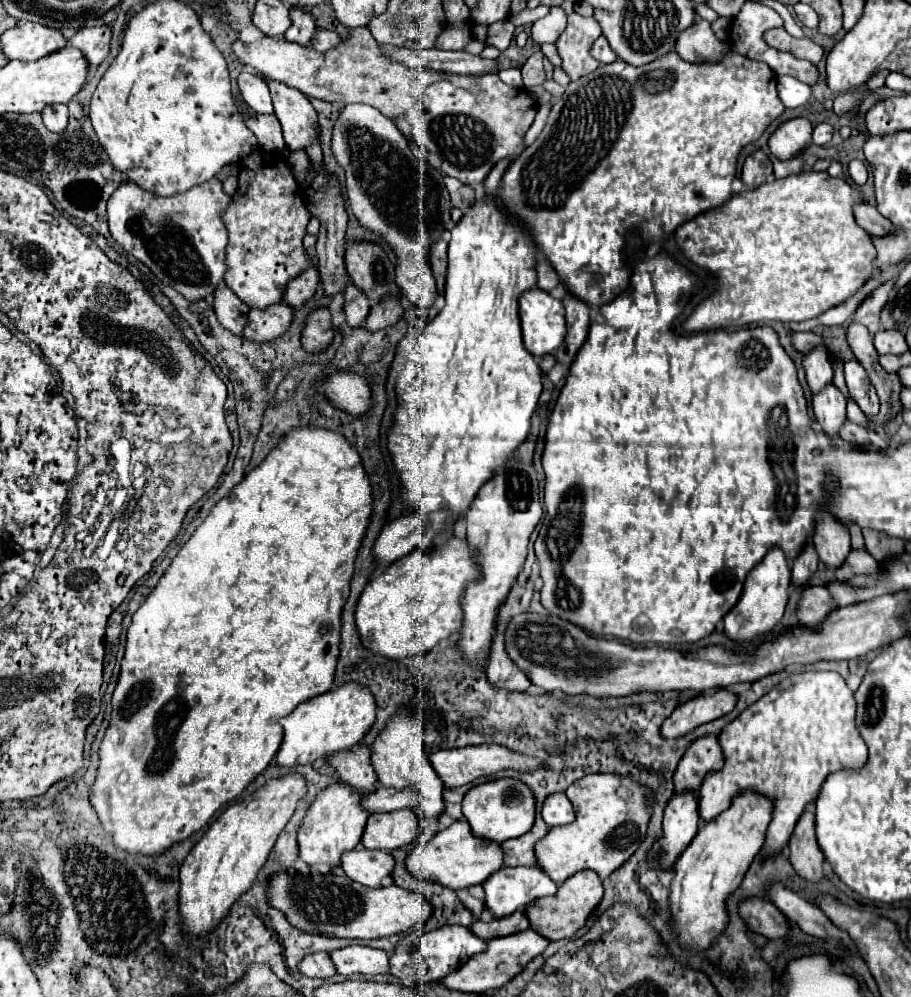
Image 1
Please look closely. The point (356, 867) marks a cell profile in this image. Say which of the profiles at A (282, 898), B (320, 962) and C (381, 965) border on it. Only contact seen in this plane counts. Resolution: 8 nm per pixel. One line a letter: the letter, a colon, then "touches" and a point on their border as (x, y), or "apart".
A: touches (362, 884)
B: apart
C: apart

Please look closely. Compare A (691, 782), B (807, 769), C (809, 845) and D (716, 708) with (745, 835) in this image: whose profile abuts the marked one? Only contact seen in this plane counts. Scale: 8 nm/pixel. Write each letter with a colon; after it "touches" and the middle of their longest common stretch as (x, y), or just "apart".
A: apart
B: touches (736, 795)
C: apart
D: apart

